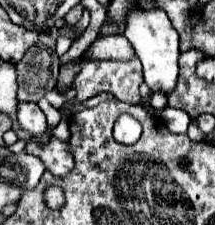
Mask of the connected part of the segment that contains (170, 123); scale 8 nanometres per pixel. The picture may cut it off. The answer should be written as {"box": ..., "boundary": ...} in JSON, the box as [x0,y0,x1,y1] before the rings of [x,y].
{"box":[160,106,191,134],"boundary":[[[167,106],[160,116],[164,125],[175,134],[185,134],[191,118],[185,111]]]}

